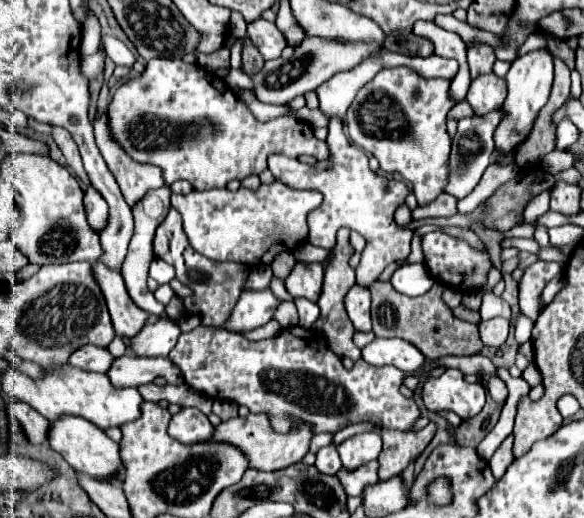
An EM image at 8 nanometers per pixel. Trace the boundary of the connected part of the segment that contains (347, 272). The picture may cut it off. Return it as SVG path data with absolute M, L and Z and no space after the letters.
M341 228L337 232L337 244L333 248L333 262L329 266L325 266L325 282L323 282L323 292L319 298L319 308L321 308L321 318L313 324L313 328L317 328L317 334L325 336L329 348L341 356L341 358L351 358L351 360L359 360L361 358L361 350L355 346L353 342L353 324L349 324L349 318L345 314L345 306L343 306L343 298L347 294L347 290L355 284L355 270L349 266L349 258L355 252L351 242L349 242L349 228Z

